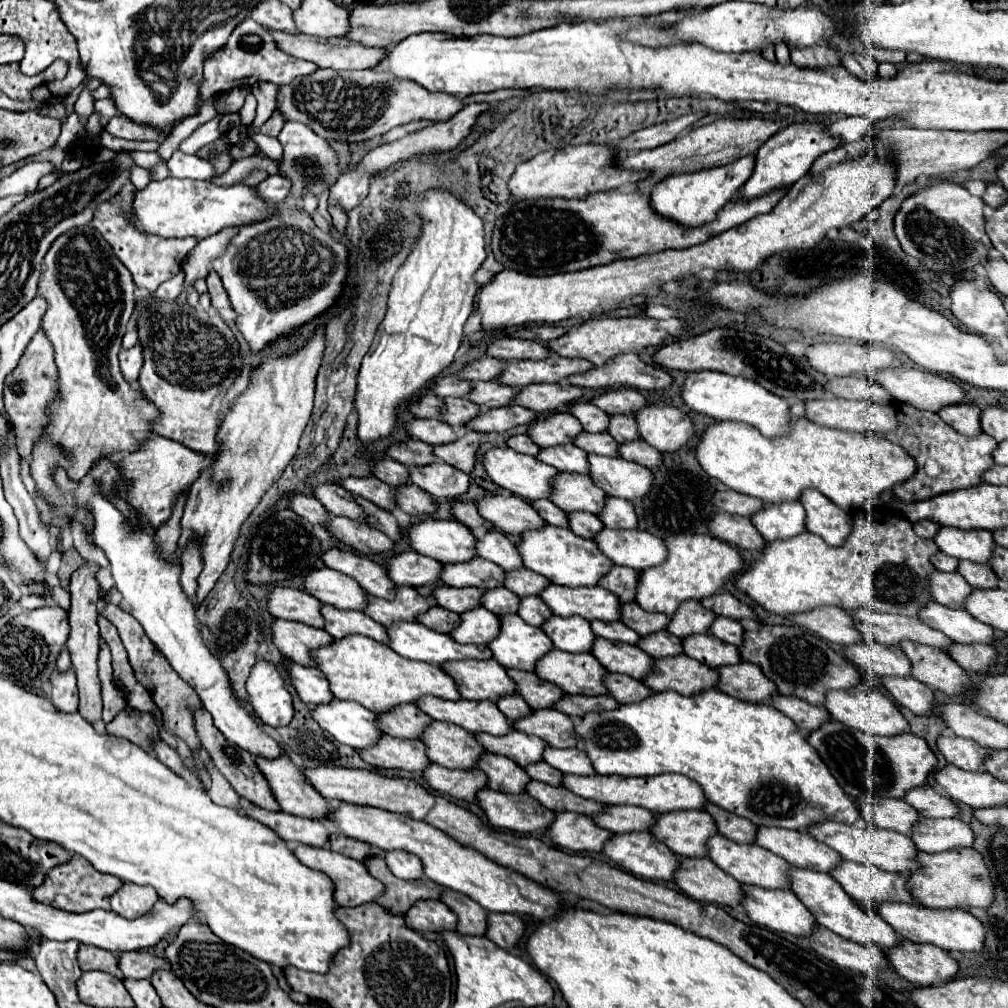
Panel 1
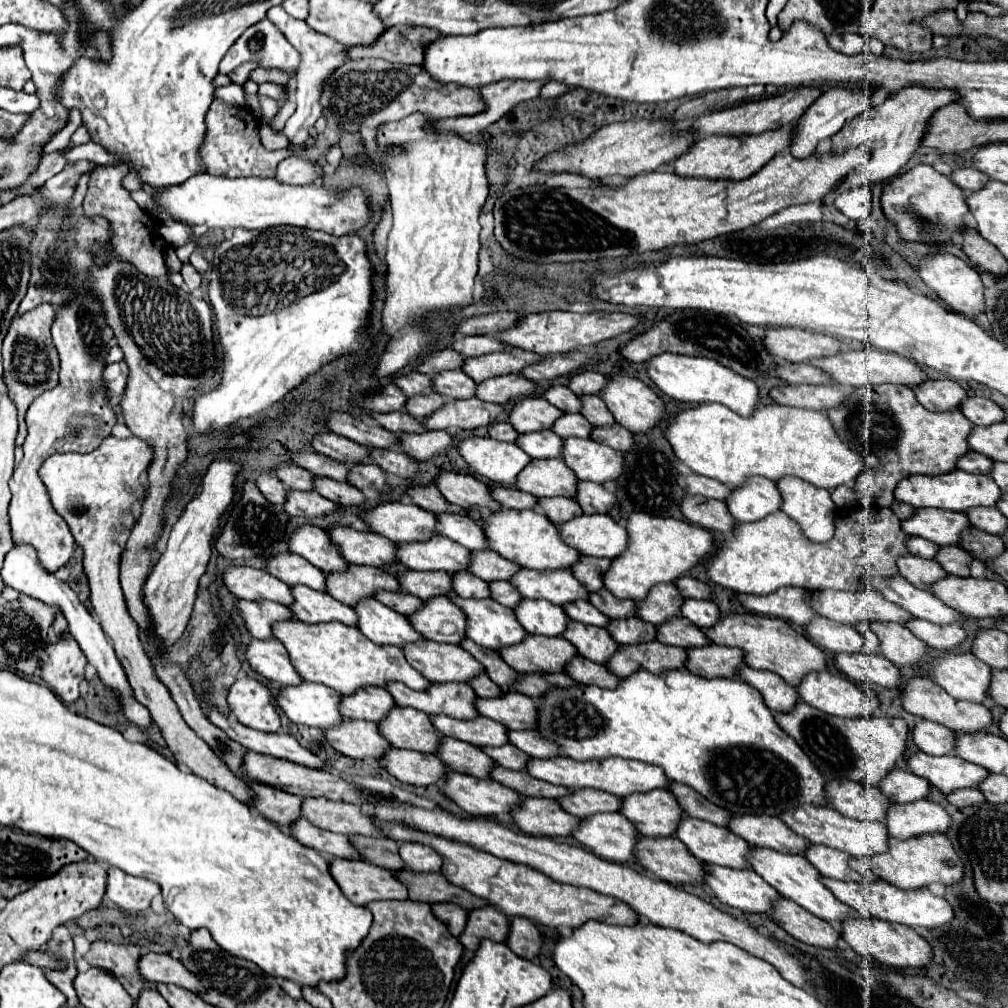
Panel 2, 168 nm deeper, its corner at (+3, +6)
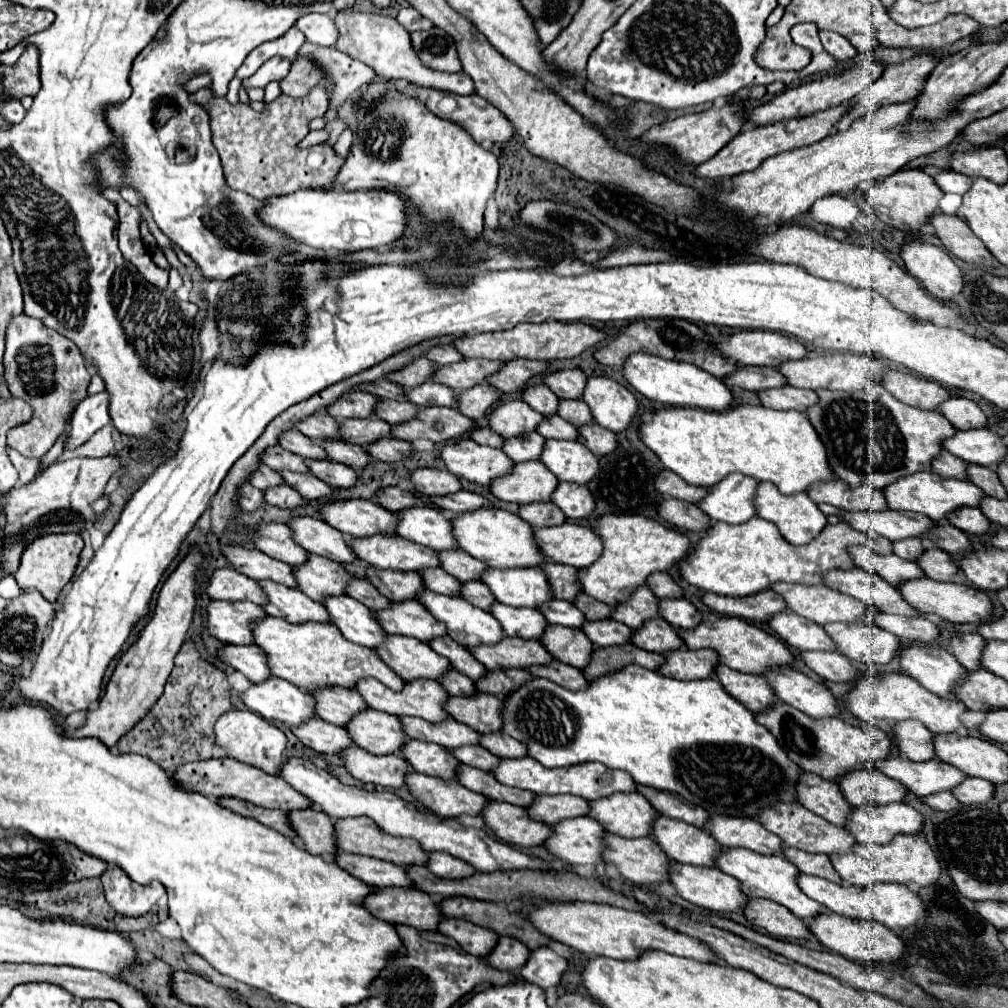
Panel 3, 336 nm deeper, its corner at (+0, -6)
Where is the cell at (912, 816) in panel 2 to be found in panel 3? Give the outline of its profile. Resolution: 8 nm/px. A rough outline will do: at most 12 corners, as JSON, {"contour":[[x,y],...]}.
{"contour":[[904,802],[854,808],[846,826],[858,842],[890,844],[922,834],[924,816]]}

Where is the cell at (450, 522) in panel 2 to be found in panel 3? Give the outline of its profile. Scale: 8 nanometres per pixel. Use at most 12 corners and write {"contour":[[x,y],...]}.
{"contour":[[426,504],[402,510],[396,532],[438,552],[458,550],[452,522]]}

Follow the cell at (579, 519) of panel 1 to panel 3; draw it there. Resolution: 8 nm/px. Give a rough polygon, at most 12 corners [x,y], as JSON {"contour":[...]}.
{"contour":[[552,502],[520,506],[534,528],[560,526],[564,512]]}

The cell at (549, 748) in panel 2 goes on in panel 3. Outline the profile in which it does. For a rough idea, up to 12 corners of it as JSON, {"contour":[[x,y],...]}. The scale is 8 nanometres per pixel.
{"contour":[[504,732],[484,734],[484,748],[524,758],[528,748]]}

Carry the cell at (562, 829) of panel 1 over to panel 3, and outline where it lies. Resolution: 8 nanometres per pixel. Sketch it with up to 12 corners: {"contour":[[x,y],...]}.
{"contour":[[492,802],[482,818],[512,846],[540,846],[552,826],[526,808]]}

